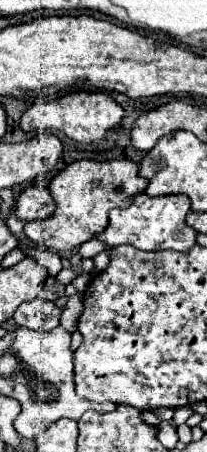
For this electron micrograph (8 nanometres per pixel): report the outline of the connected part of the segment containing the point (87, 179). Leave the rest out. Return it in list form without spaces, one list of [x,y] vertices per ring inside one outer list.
[[[129,159],[115,161],[75,161],[63,169],[49,185],[49,191],[55,191],[57,211],[45,221],[31,221],[25,225],[25,233],[41,247],[51,251],[69,251],[81,243],[93,239],[95,233],[105,231],[109,211],[116,207],[126,207],[131,195],[143,191],[147,179],[139,177],[137,163]]]

